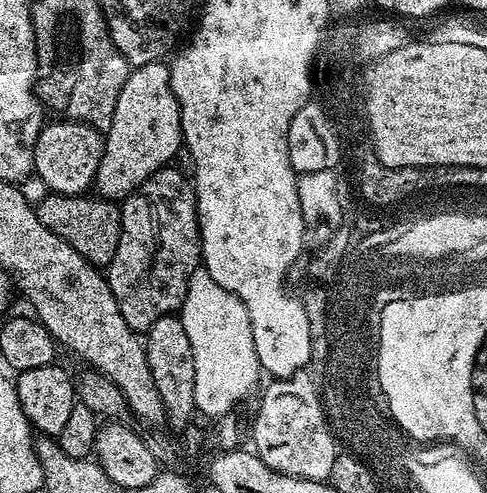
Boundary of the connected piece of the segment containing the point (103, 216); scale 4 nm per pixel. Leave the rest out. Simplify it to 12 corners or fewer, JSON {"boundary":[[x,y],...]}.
{"boundary":[[47,194],[45,230],[106,269],[121,242],[121,208],[98,194]]}

